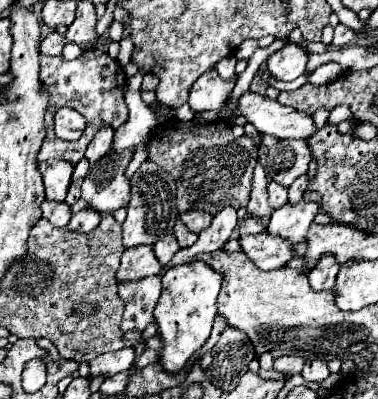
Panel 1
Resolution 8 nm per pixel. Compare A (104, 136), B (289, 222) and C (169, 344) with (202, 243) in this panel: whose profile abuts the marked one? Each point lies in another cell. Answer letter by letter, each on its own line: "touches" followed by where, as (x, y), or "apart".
A: apart
B: apart
C: touches (178, 264)

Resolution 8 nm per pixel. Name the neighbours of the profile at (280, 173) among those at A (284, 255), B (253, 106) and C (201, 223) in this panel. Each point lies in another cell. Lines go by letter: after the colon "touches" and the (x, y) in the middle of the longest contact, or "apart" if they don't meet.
A: apart
B: touches (292, 139)
C: apart

